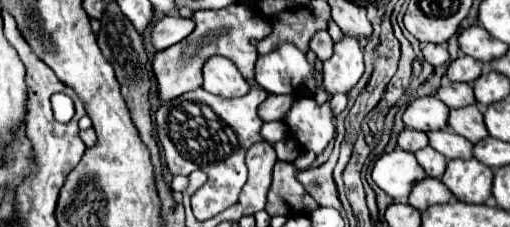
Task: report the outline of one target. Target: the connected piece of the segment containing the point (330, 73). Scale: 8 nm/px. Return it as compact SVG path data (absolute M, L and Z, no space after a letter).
M345 36L335 44L335 52L329 62L323 62L321 86L329 96L347 94L363 74L363 52L357 38Z

